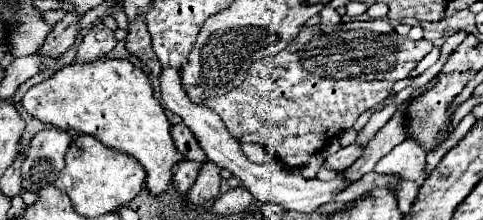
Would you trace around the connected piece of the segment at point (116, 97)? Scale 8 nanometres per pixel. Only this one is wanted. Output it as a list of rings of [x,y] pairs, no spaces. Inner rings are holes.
[[[96,60],[92,64],[70,64],[48,80],[30,88],[22,106],[28,114],[60,130],[76,130],[102,140],[108,148],[136,158],[148,172],[150,196],[160,196],[172,184],[172,168],[184,160],[170,136],[170,122],[154,98],[148,76],[128,60]]]

